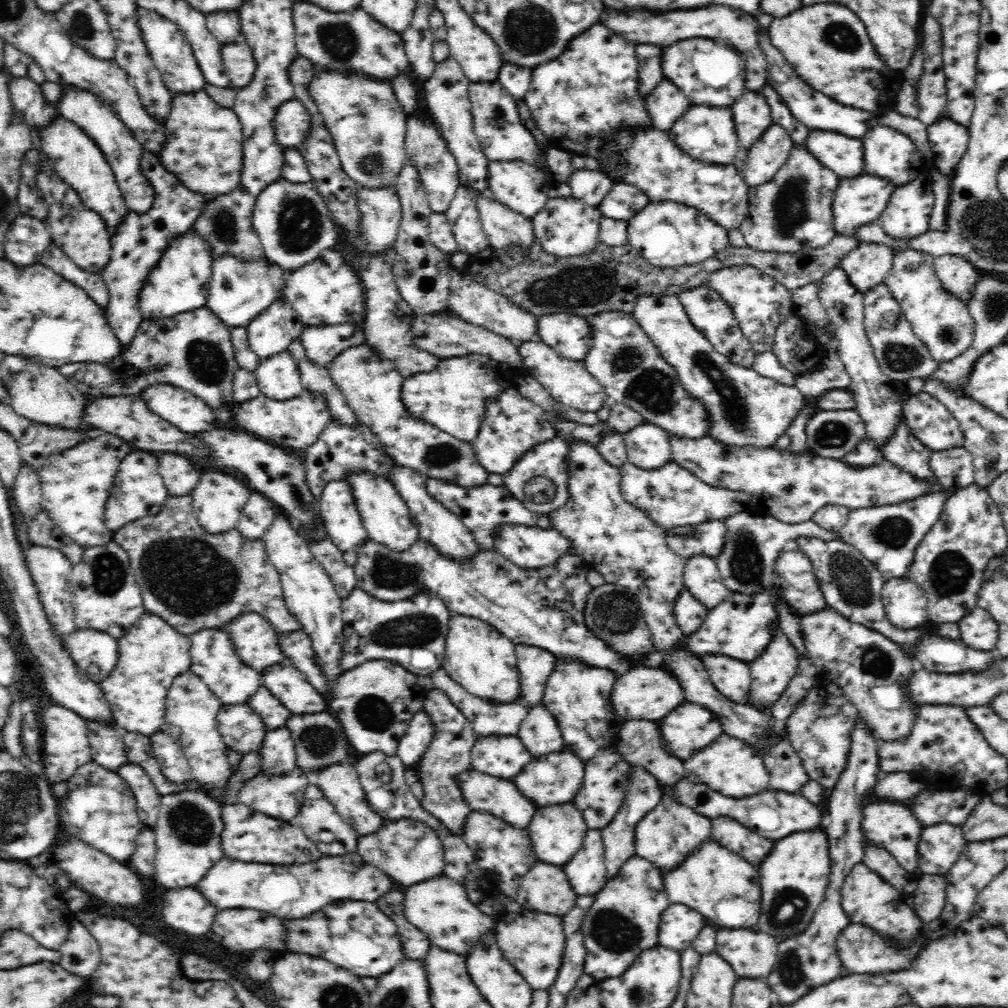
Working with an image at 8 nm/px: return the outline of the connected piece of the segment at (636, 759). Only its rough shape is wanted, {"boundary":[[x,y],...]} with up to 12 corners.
{"boundary":[[626,721],[615,751],[662,786],[684,778],[655,721]]}

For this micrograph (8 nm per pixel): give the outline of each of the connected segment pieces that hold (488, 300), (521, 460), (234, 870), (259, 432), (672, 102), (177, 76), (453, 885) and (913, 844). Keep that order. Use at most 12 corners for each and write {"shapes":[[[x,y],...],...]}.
{"shapes":[[[450,270],[448,310],[517,343],[538,340],[537,318]],[[556,436],[519,457],[502,478],[528,510],[568,500],[568,443]],[[358,853],[270,866],[222,858],[196,890],[216,908],[304,918],[394,888]],[[303,391],[235,404],[234,424],[290,452],[331,421],[325,399]],[[672,82],[645,100],[653,126],[668,131],[690,100]],[[137,6],[142,39],[173,94],[202,91],[186,35]],[[436,876],[404,892],[406,918],[434,946],[468,954],[496,922]],[[904,803],[867,805],[865,842],[919,876],[922,826]]]}

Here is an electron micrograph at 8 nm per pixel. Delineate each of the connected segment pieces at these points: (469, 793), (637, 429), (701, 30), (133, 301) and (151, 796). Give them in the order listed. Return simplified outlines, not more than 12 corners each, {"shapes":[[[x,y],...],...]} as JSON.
{"shapes":[[[470,768],[456,774],[473,811],[516,828],[536,806],[508,780]],[[645,421],[624,433],[628,462],[672,461],[671,434]],[[728,6],[666,14],[606,8],[602,24],[636,44],[726,42],[761,92],[767,62],[756,17]],[[142,150],[154,202],[128,210],[98,276],[105,316],[129,345],[145,321],[140,292],[172,239],[209,196]],[[141,764],[117,773],[136,798],[140,822],[153,828],[161,795]]]}

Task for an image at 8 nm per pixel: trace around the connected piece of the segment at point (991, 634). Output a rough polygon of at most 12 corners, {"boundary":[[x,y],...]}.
{"boundary":[[978,607],[957,623],[960,640],[974,650],[994,651],[998,625]]}

